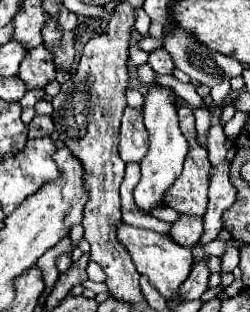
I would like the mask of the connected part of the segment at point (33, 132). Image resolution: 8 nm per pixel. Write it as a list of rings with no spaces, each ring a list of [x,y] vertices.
[[[36,114],[34,120],[28,126],[28,138],[40,138],[40,136],[52,136],[54,124],[50,116],[40,116]]]

